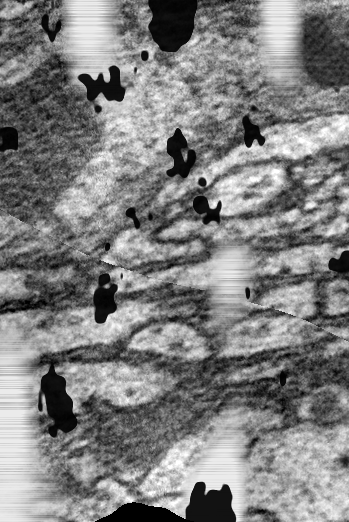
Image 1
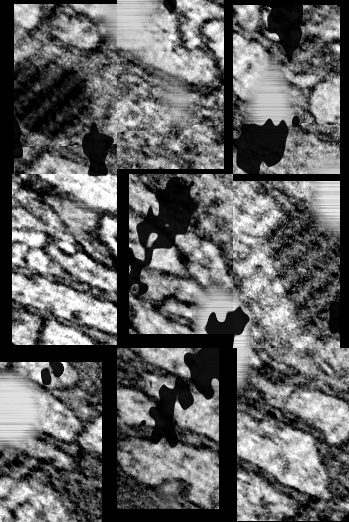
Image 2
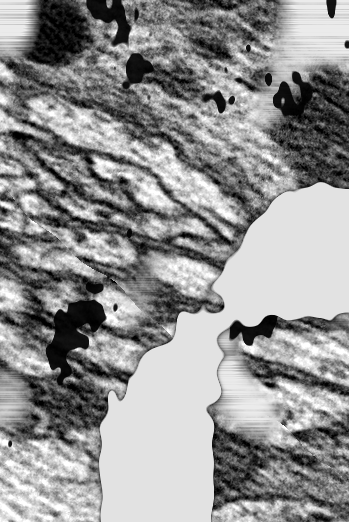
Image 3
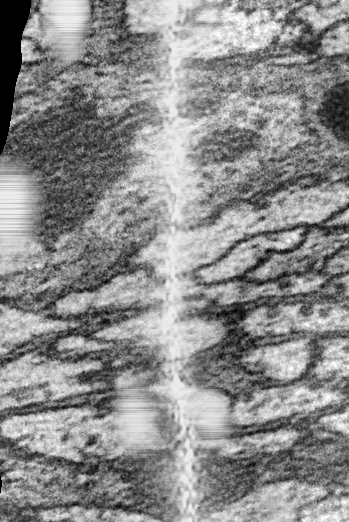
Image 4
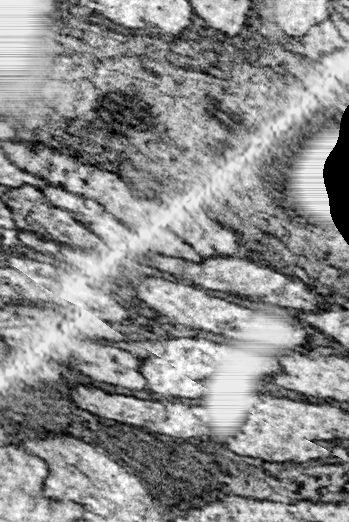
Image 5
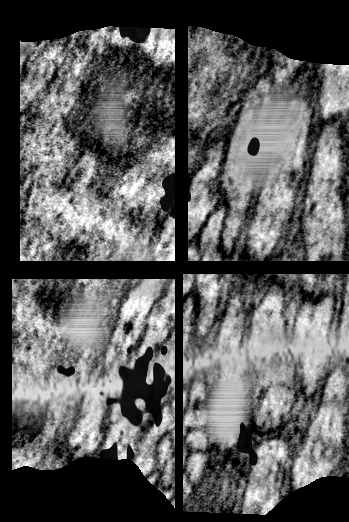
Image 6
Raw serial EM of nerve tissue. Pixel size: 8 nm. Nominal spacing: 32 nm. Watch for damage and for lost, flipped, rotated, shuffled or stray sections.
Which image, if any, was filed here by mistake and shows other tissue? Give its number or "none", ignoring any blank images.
none

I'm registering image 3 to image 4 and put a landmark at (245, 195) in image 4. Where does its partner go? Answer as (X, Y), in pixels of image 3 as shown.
(152, 130)

